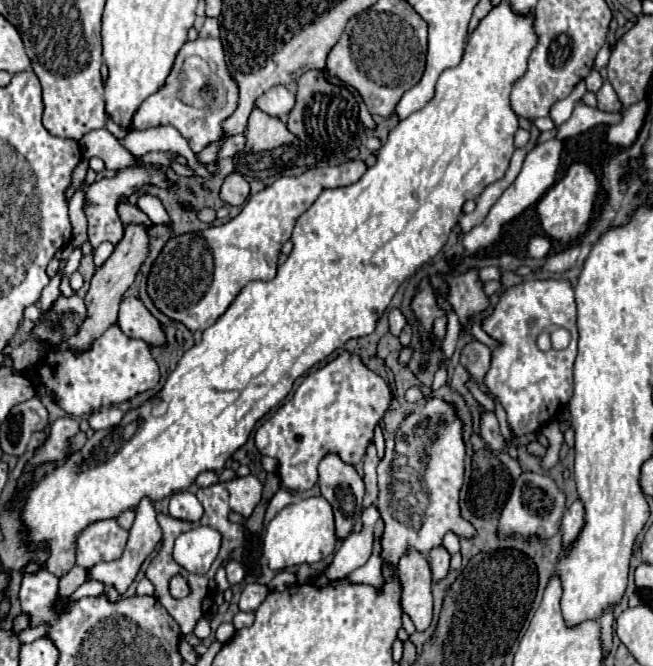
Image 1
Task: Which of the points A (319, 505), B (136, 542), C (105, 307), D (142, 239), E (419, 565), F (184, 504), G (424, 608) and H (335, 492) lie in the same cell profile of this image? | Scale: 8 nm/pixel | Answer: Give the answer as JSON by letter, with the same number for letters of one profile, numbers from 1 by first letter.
{"A":1,"B":2,"C":3,"D":3,"E":4,"F":5,"G":4,"H":6}

